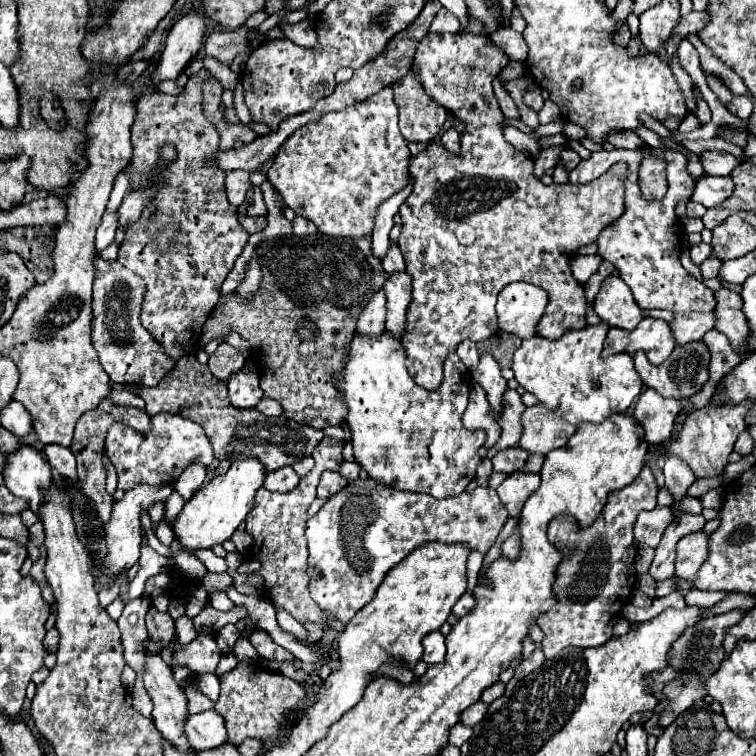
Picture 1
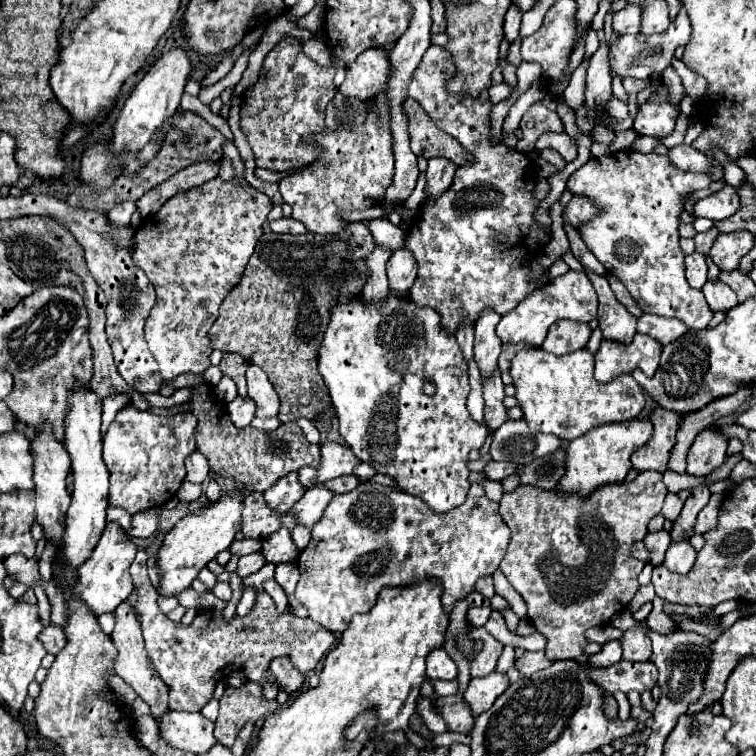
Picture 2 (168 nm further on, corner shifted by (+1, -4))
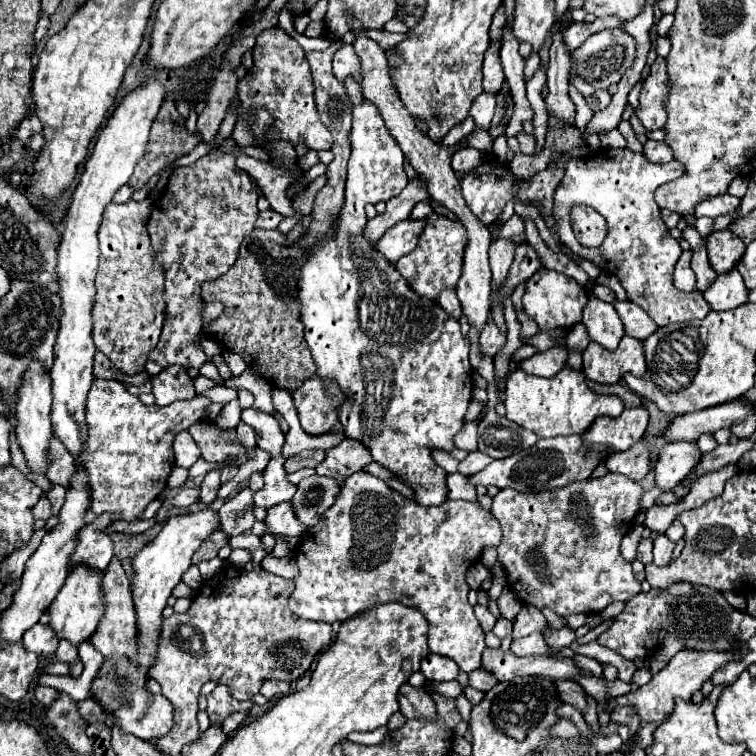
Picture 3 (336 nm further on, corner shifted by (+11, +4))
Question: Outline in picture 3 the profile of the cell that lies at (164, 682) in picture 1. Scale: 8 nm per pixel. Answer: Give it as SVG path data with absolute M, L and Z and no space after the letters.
M114 558L102 578L102 592L104 592L104 616L92 636L92 644L94 648L98 648L102 652L102 656L128 656L134 658L136 656L136 610L132 604L132 594L130 594L130 582L128 576L120 564L118 558Z

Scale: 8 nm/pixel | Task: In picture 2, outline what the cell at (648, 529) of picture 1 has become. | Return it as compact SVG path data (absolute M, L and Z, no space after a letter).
M658 530L658 532L648 532L644 538L644 544L650 552L650 564L652 566L660 566L664 560L664 554L670 546L670 532L666 530Z

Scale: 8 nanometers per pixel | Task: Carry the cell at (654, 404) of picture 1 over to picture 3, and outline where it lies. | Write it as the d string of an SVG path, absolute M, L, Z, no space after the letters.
M648 436L648 438L642 438L638 444L634 444L632 448L624 450L624 452L616 452L614 456L608 456L606 458L606 468L610 472L616 472L616 474L622 474L622 476L628 476L630 480L642 480L652 462L650 462L650 452L646 448L646 442L648 440L654 440L654 436Z

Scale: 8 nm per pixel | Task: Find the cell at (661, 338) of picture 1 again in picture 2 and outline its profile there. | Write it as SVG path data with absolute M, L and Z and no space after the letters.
M640 332L634 336L630 344L602 340L600 350L596 352L594 378L598 382L608 382L618 374L632 372L634 368L640 368L646 376L654 376L660 364L660 354L662 354L662 344Z

